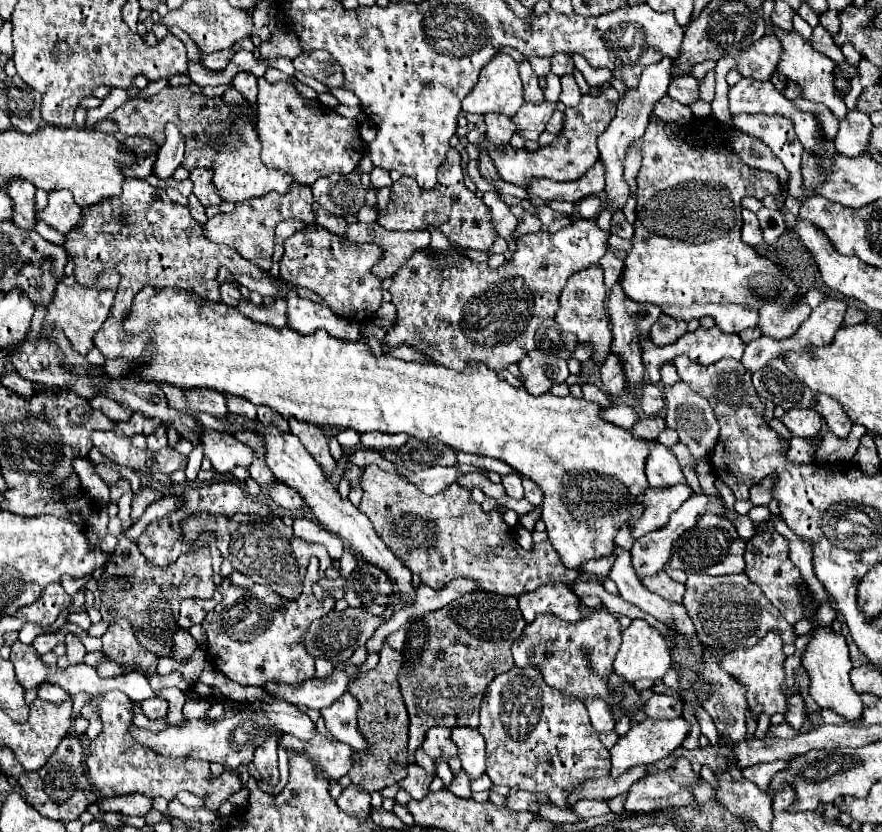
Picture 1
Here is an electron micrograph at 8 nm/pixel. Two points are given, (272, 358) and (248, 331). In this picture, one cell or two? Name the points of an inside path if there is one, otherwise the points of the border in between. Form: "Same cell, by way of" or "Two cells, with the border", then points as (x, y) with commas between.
Same cell, by way of (259, 343)

